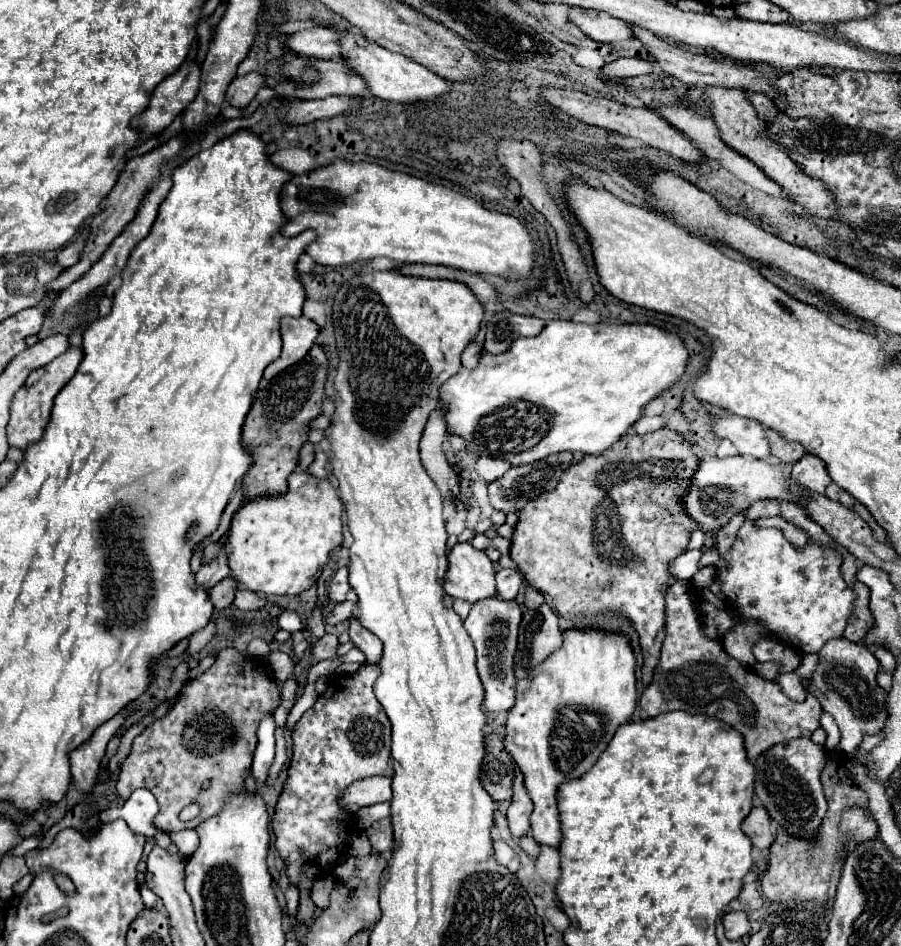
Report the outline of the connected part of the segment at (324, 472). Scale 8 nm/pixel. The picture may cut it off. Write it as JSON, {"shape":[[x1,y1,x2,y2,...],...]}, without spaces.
{"shape":[[316,444,316,458,314,458,314,462,308,466,308,472,310,472,312,476,320,478,320,480,326,480,328,474,330,474,330,470,328,470,328,454,326,454,318,444]]}

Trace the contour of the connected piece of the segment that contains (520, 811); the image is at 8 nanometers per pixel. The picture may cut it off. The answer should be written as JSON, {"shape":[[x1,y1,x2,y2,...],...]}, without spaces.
{"shape":[[516,770,516,782,514,782,514,796,512,796,512,804,506,812,508,816,508,826,510,826,510,834,514,838,522,838,530,832,530,812,532,812,532,800,528,798,524,784,522,784,522,774,520,770]]}

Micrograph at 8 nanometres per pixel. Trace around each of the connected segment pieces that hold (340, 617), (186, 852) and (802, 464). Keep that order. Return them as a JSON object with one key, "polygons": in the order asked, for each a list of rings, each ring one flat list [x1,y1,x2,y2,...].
{"polygons":[[[345,601,345,602,336,604,336,606,332,611,332,616,330,614,330,616,326,618,326,623,329,625,336,625,339,622,344,621,349,617,351,617,351,615,353,614,352,612,353,610,350,610,350,606,348,606,348,602,350,602,350,604,354,604,351,601]],[[182,830,182,832,168,832,172,842,176,844,179,853,183,857,188,857,199,846,199,837,195,830]],[[804,454,792,466,792,478,796,482,800,482,802,486,806,486,808,490,818,492,818,494,824,494,826,486,830,484,828,470,826,470,824,462,820,458,816,458,814,454]]]}

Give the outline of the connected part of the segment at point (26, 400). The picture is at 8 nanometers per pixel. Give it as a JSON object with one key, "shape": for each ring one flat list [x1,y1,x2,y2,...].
{"shape":[[68,348,52,364,46,364,44,368,38,368,28,376,26,384,16,392,12,406,10,406,10,422,8,422,6,432,8,432,8,444,12,448,20,448,24,452,28,444,38,442,44,436,46,424,50,422,54,398,64,388,64,384,74,376,80,360,82,360,82,352,78,348]]}

